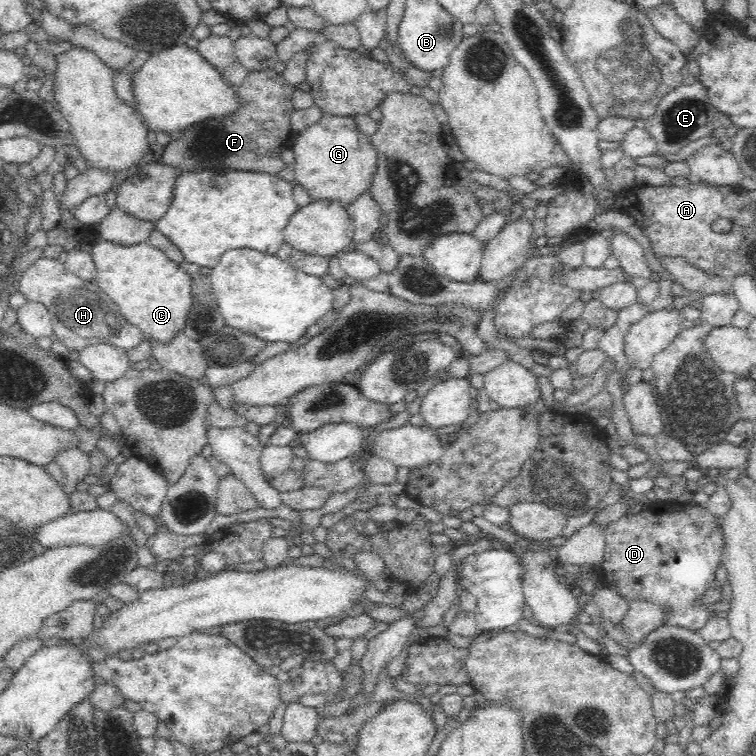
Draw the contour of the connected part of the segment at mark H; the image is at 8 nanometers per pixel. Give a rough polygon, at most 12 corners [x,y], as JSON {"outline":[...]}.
{"outline":[[41,256],[18,282],[66,348],[142,342],[98,285]]}

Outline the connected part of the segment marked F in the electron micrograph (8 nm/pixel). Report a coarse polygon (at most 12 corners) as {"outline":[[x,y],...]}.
{"outline":[[273,70],[237,88],[234,116],[182,130],[158,162],[179,174],[283,175],[295,92]]}

